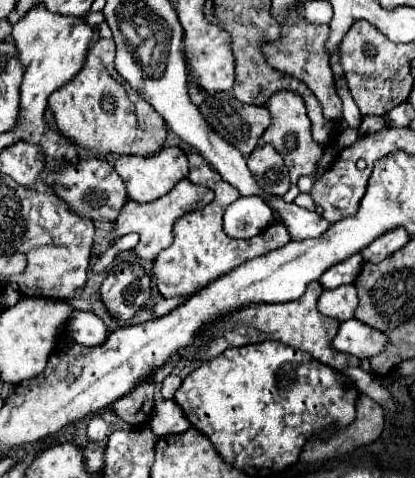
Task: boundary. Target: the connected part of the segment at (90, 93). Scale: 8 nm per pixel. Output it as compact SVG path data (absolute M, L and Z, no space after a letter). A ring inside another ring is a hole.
M98 40L88 48L86 64L82 70L48 98L48 106L54 112L58 130L84 150L98 156L152 156L156 154L168 134L166 122L150 110L150 114L136 116L136 104L126 88L114 78L114 42ZM142 118L142 122L140 122Z

